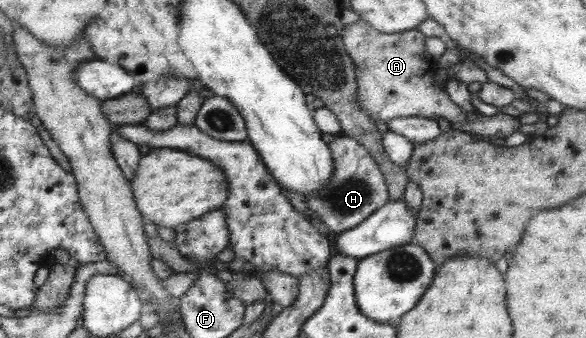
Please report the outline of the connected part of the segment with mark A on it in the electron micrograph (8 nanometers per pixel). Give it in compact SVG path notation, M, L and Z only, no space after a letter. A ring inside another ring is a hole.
M357 20L343 27L342 43L346 45L346 51L353 60L355 71L357 72L357 101L361 109L365 111L371 122L375 119L387 124L387 121L397 117L425 117L436 121L437 118L443 118L450 124L451 130L466 132L469 135L477 134L480 139L499 142L510 136L519 128L517 118L503 115L497 112L493 117L484 117L480 114L467 114L459 109L451 99L446 95L441 87L433 83L433 71L425 71L425 65L431 65L429 61L423 59L424 35L421 35L417 29L402 31L399 33L384 34L375 31L375 28L363 20Z

